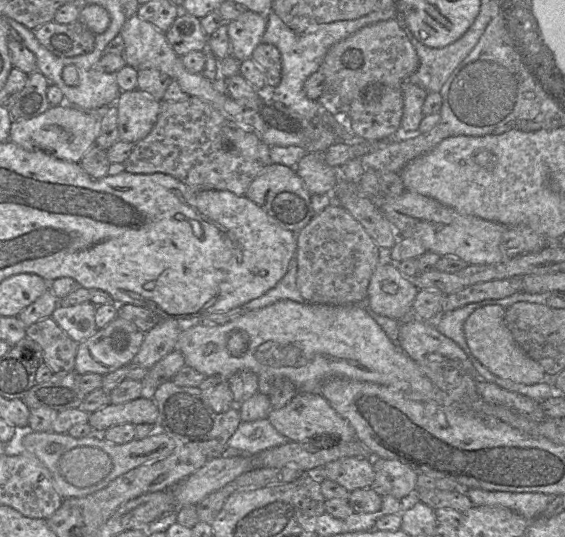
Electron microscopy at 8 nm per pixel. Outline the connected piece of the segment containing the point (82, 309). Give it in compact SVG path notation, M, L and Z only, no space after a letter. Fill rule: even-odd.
M91 302L58 306L51 318L77 343L91 337L98 330L95 322L96 306Z

